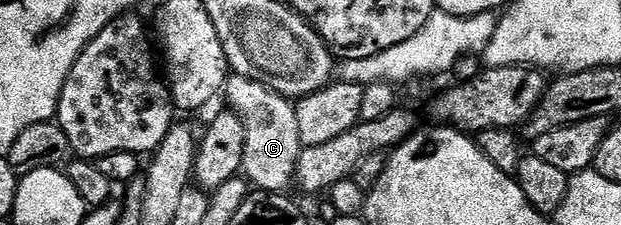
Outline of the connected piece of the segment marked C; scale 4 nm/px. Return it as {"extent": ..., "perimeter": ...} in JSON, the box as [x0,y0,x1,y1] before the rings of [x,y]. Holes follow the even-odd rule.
{"extent":[225,75,305,193],"perimeter":[[[240,75],[228,76],[225,96],[230,112],[243,120],[245,151],[243,152],[242,176],[256,190],[264,193],[283,193],[286,185],[292,184],[297,173],[299,155],[305,146],[297,131],[295,105],[277,94],[263,81]],[[255,184],[255,185],[254,185]]]}

